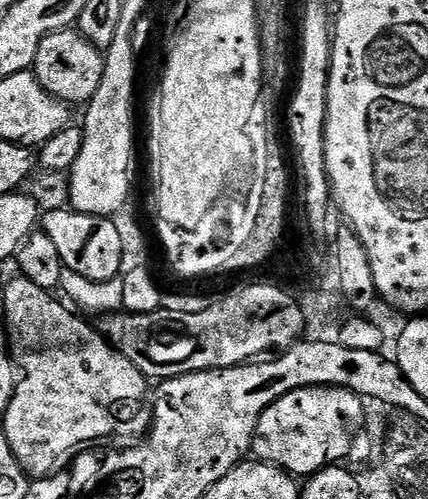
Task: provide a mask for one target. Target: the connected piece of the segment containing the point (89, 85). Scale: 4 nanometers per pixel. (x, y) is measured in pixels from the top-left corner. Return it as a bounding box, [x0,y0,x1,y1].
[34,28,105,106]

